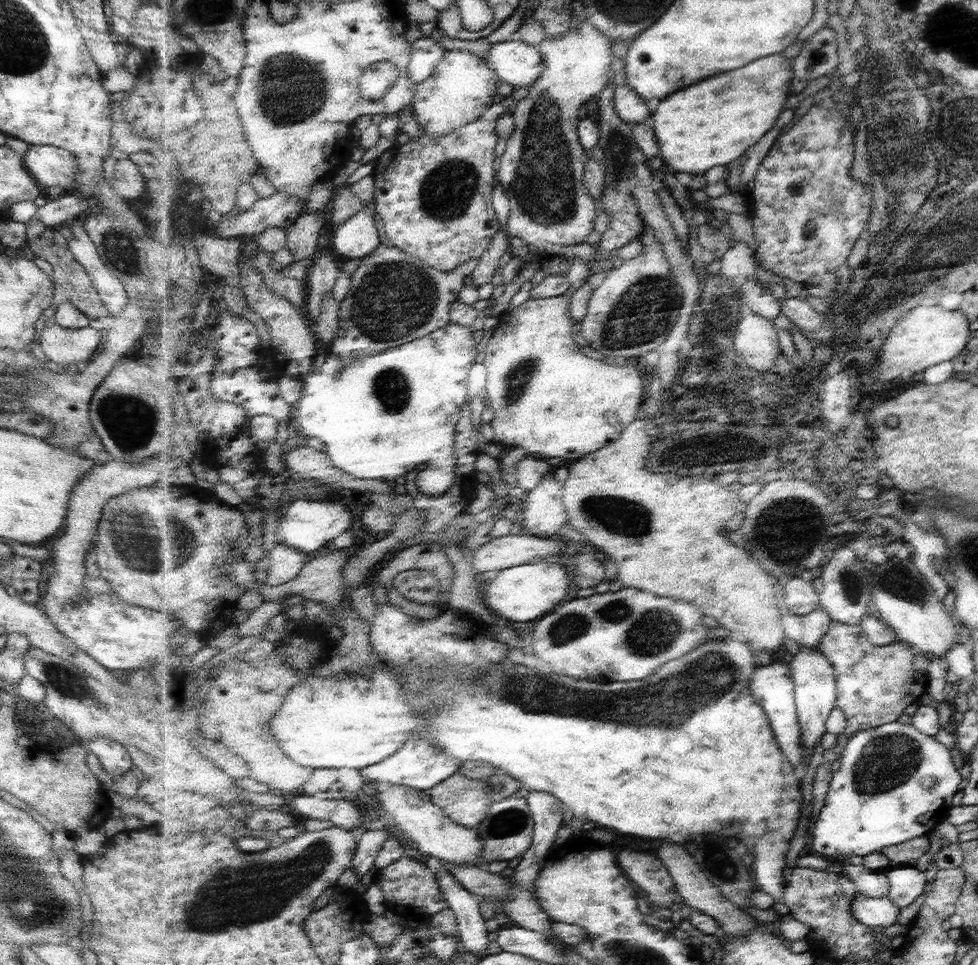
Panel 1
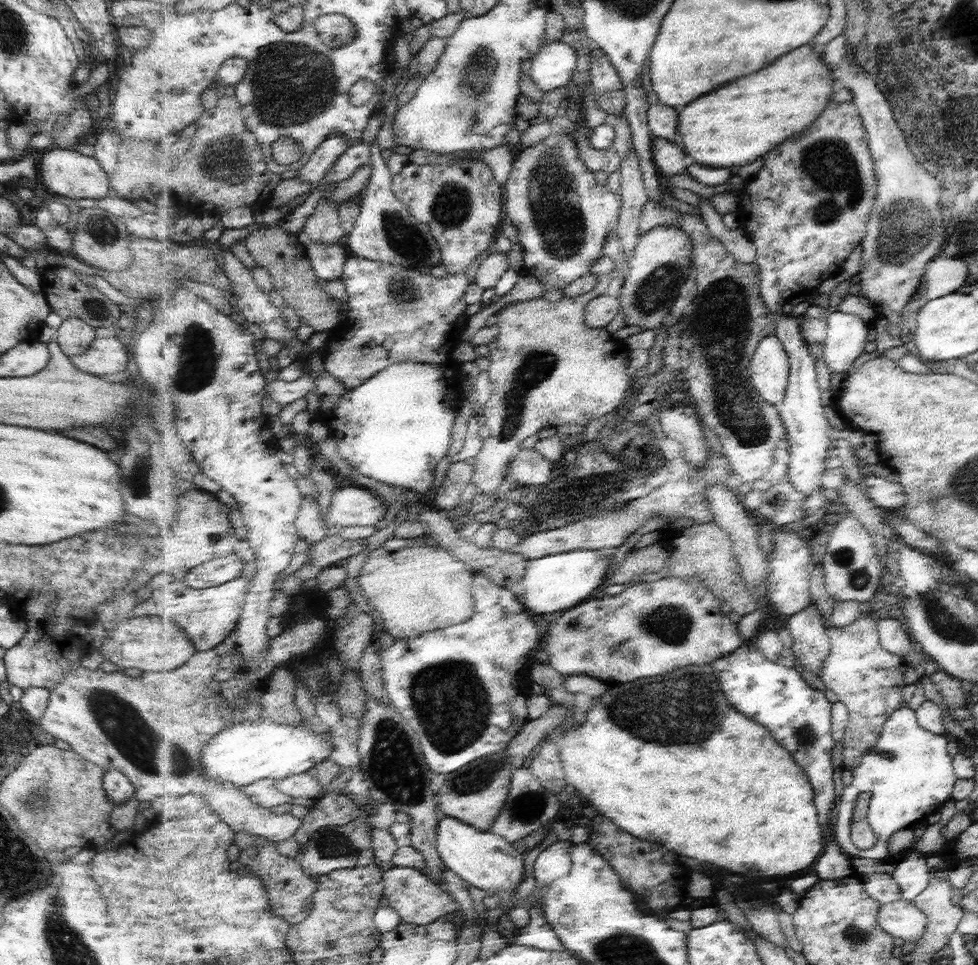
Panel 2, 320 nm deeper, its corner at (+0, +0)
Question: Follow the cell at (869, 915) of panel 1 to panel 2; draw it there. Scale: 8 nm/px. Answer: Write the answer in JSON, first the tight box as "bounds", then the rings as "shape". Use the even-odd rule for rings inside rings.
{"bounds":[878,901,929,943],"shape":[[[913,901],[883,904],[878,917],[885,932],[905,943],[917,943],[928,932],[929,917]]]}

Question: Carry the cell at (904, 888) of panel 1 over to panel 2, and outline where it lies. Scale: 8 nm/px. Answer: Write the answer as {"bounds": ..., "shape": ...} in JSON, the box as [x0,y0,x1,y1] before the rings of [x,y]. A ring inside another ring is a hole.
{"bounds":[893,853,933,901],"shape":[[[910,853],[895,866],[893,876],[900,884],[903,899],[906,901],[913,901],[929,886],[933,872],[927,864],[927,855]]]}

